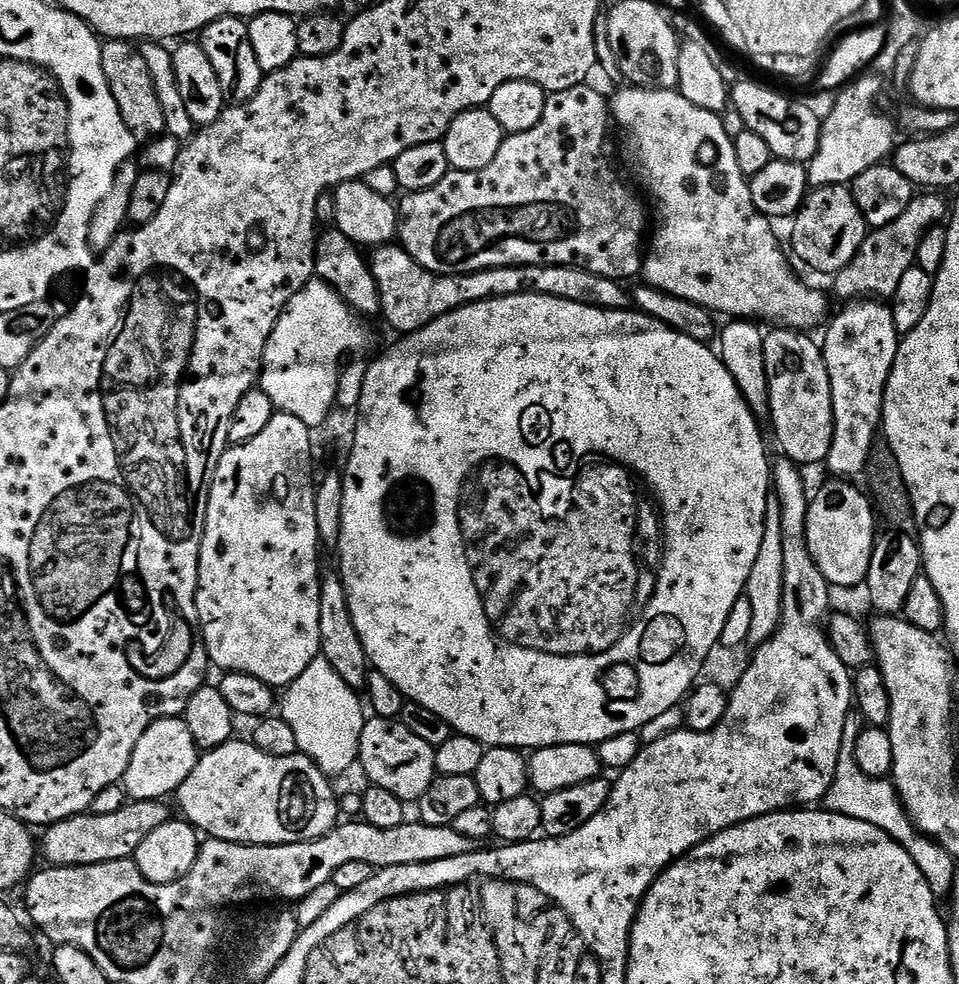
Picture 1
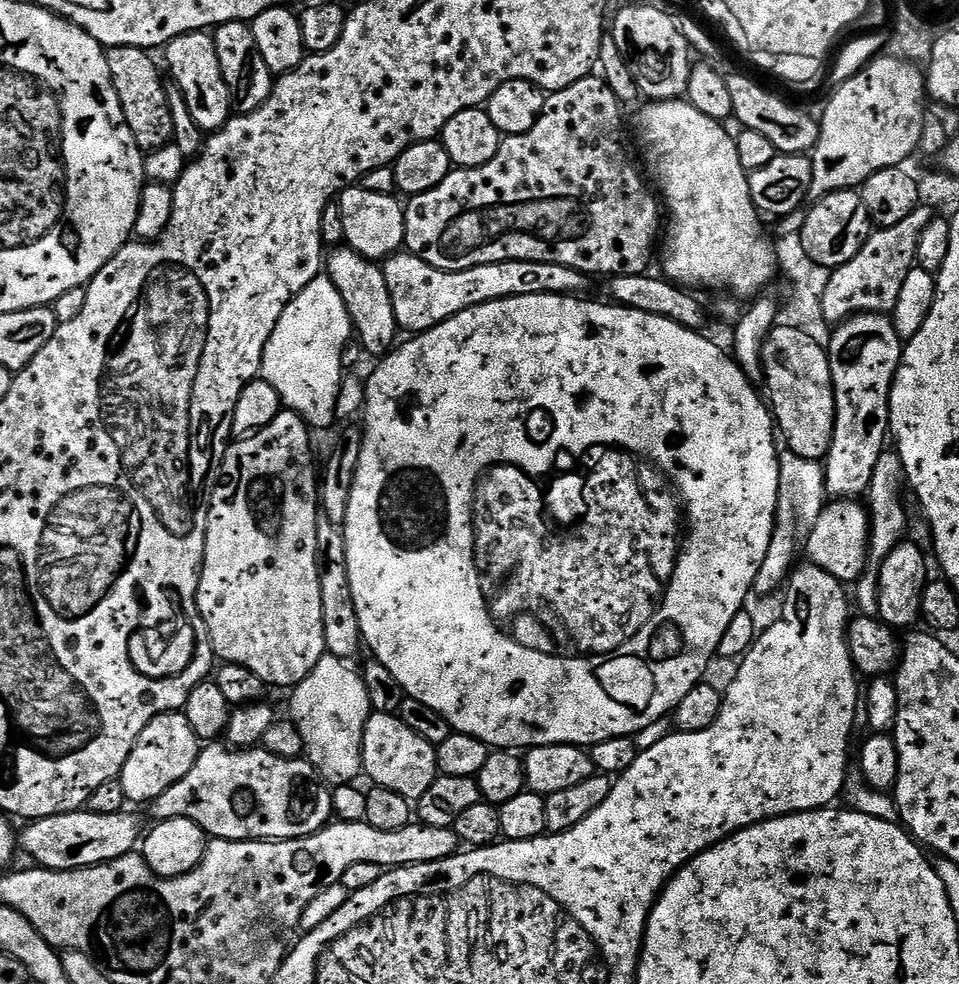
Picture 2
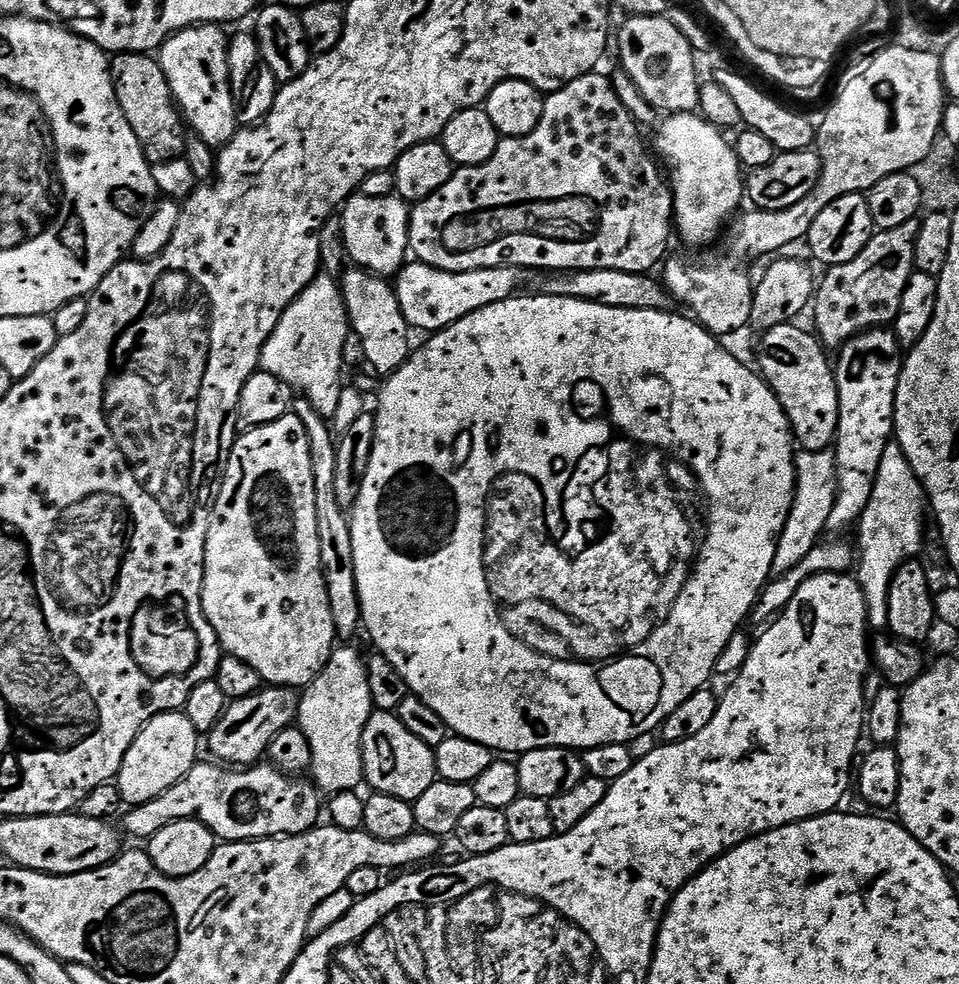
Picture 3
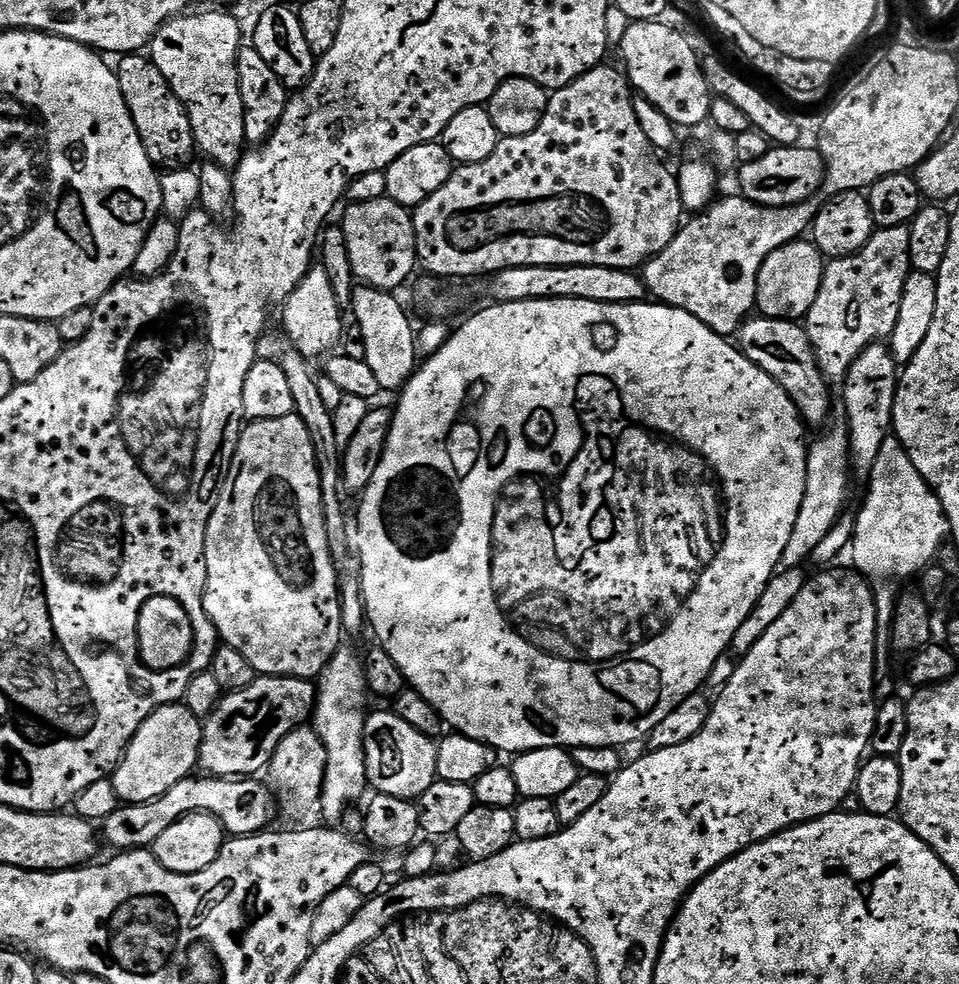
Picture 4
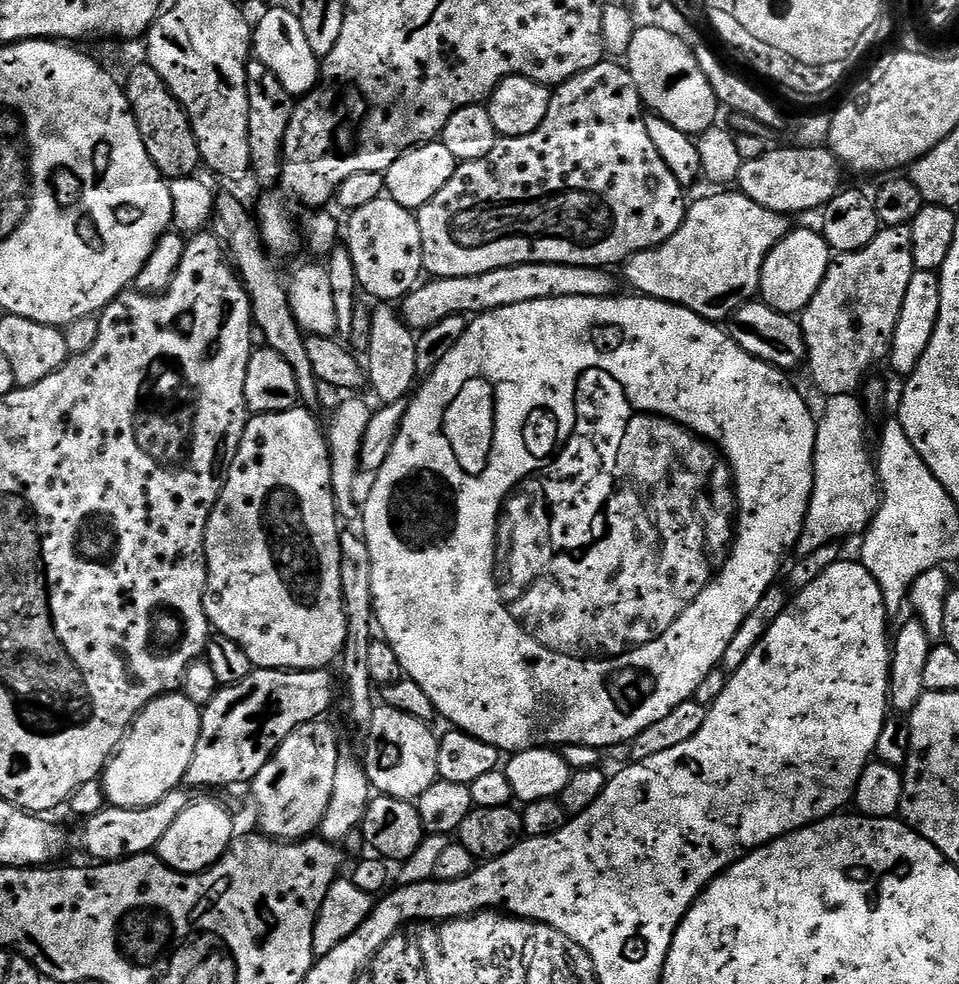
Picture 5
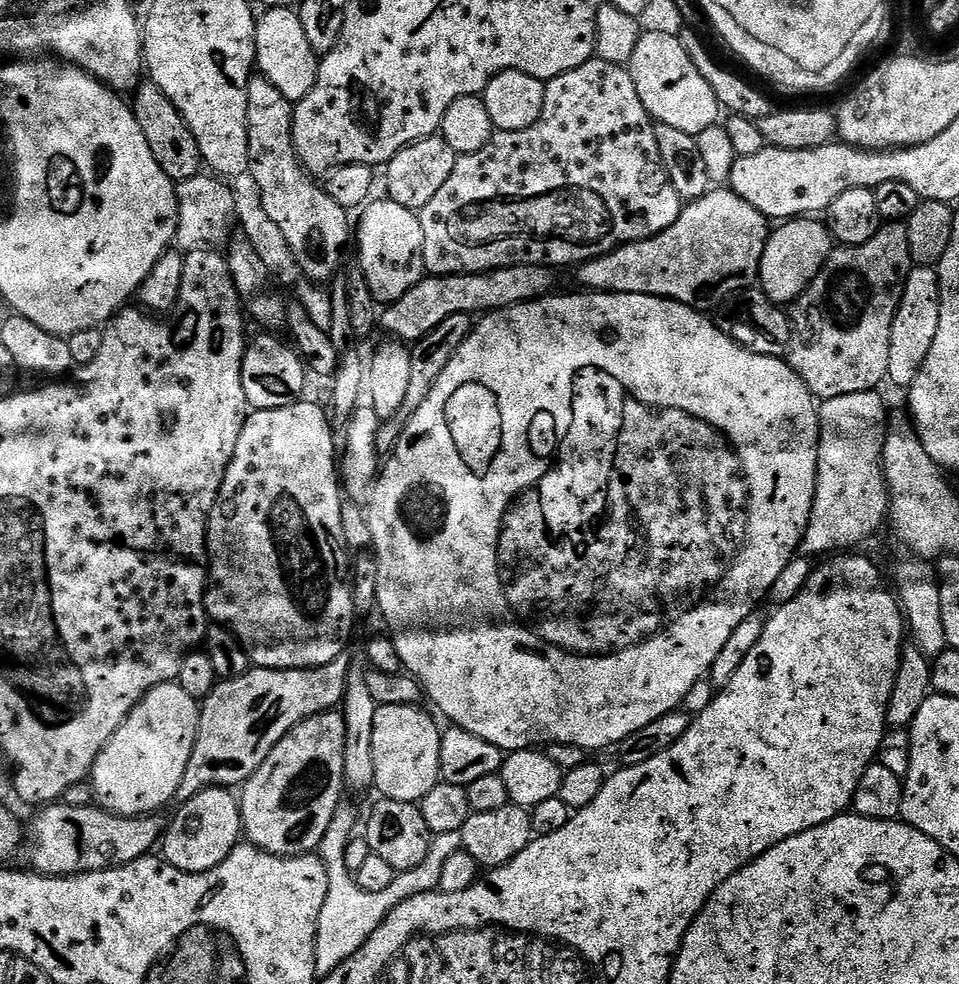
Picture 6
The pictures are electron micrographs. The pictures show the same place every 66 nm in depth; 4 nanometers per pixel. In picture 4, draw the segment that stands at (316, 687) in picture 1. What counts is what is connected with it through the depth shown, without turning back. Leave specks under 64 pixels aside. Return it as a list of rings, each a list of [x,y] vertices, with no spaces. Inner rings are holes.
[[[342,644],[336,649],[330,662],[321,672],[317,681],[316,705],[312,715],[312,727],[322,738],[326,748],[326,774],[323,790],[318,801],[322,810],[323,823],[328,826],[339,825],[344,811],[368,790],[368,771],[366,770],[364,732],[367,720],[362,708],[368,699],[364,666],[359,653]]]

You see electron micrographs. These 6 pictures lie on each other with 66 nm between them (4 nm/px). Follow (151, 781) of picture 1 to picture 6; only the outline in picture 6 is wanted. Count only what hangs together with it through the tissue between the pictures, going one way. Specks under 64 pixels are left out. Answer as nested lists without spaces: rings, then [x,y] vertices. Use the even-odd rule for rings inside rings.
[[[159,684],[154,690],[149,692],[140,699],[136,704],[136,709],[130,713],[122,722],[120,729],[110,738],[110,742],[103,750],[100,751],[100,757],[96,759],[96,764],[92,768],[90,783],[92,791],[98,797],[99,807],[105,812],[112,812],[116,816],[147,816],[149,814],[159,813],[163,804],[172,804],[175,801],[175,792],[178,790],[179,783],[182,782],[182,776],[186,771],[188,761],[190,761],[191,751],[194,750],[196,731],[199,728],[199,716],[201,705],[186,690],[182,690],[179,684]]]

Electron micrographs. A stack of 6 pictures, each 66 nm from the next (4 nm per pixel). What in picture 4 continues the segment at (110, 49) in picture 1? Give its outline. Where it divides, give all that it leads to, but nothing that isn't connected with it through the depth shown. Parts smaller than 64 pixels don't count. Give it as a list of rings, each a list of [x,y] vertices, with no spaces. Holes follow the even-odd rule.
[[[124,54],[119,60],[120,68],[118,64],[115,69],[118,86],[122,86],[122,98],[126,98],[130,118],[134,118],[134,126],[142,138],[142,146],[146,146],[150,162],[164,172],[189,167],[193,163],[192,155],[198,152],[194,130],[190,126],[188,111],[174,94],[170,82],[166,82],[162,70],[158,70],[147,55]]]

